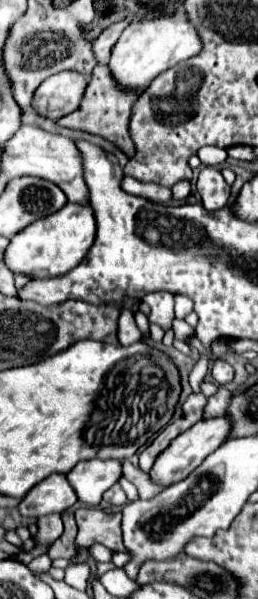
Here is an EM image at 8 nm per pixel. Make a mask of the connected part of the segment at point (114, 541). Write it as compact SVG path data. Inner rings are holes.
M83 506L75 510L75 520L79 526L77 534L79 548L91 548L93 544L103 544L113 552L125 552L119 514L107 514L101 508Z

